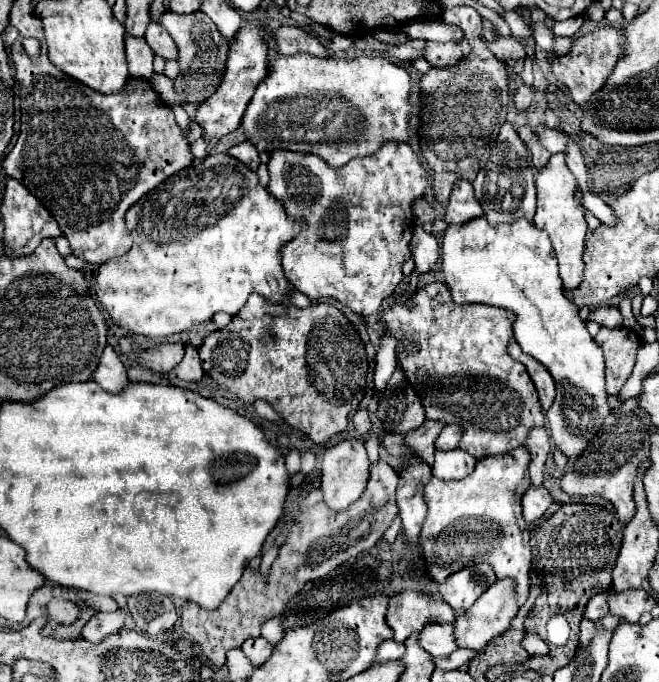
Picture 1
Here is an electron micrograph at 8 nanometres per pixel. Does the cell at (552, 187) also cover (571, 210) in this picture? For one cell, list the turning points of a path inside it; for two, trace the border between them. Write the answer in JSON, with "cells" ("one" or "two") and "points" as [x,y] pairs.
{"cells":"one","points":[[557,202]]}

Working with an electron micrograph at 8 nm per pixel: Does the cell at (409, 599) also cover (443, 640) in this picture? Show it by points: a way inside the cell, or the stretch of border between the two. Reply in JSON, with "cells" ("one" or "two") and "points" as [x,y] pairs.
{"cells":"two","points":[[419,633],[422,632],[422,630],[428,624],[431,623],[453,624]]}

